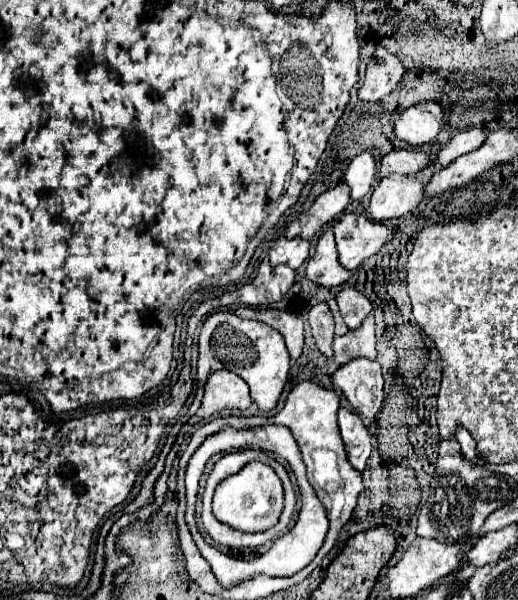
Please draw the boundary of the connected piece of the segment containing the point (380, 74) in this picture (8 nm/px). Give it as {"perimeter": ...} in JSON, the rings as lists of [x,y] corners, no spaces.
{"perimeter":[[[378,50],[366,68],[364,84],[358,90],[358,98],[362,102],[380,102],[394,92],[404,72],[406,68],[394,54],[390,54],[388,50]]]}

